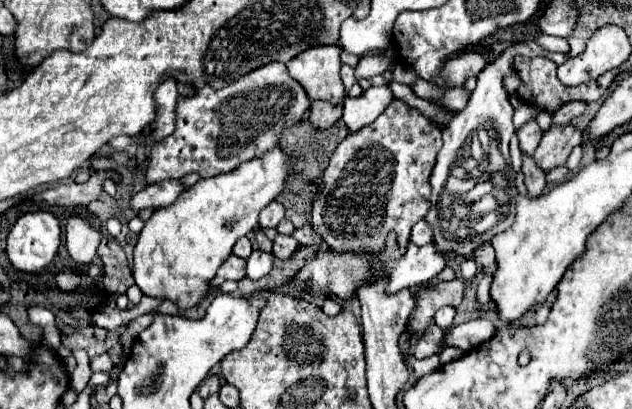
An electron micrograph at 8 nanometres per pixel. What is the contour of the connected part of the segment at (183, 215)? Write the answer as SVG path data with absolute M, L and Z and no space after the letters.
M274 148L262 158L240 164L232 172L200 178L172 206L158 208L146 220L134 246L132 274L138 288L146 296L172 300L182 310L190 310L206 300L210 280L232 254L236 240L256 228L258 212L282 192L292 168L290 162L280 148Z

